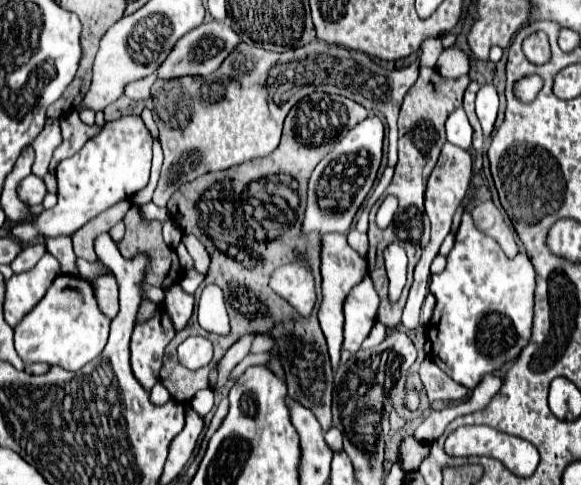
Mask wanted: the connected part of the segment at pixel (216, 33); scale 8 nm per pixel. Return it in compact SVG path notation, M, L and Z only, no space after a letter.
M217 20L201 24L197 30L187 32L171 50L171 54L165 58L165 62L157 68L157 78L161 80L171 80L171 78L181 78L181 76L209 76L219 68L219 64L227 58L227 54L239 44L239 38L235 32Z

